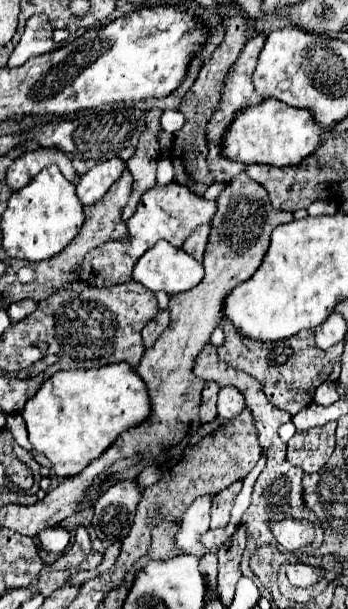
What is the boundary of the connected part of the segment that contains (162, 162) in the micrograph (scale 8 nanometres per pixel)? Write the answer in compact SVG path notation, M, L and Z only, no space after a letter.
M160 158L160 160L158 160L158 170L156 170L156 182L158 182L160 186L166 186L166 184L172 182L172 178L174 178L174 174L172 174L172 164L170 164L170 160L168 160L168 158Z

